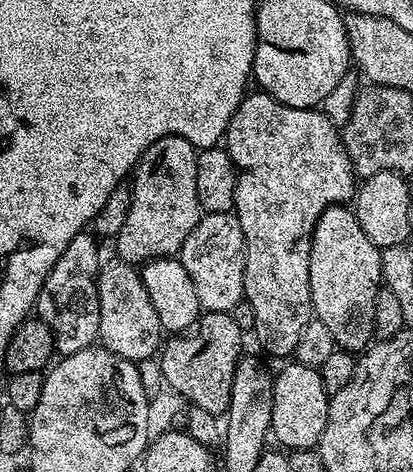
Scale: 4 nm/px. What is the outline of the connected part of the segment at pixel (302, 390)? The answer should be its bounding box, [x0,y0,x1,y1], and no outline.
[271,363,330,451]

